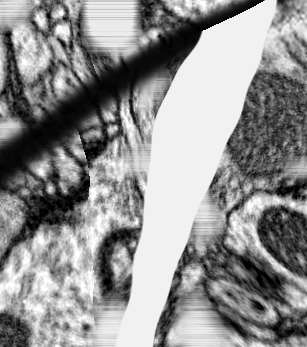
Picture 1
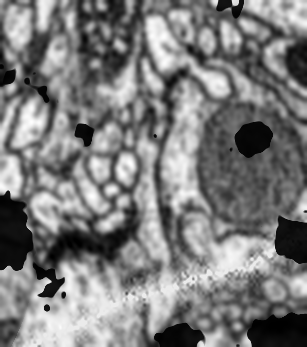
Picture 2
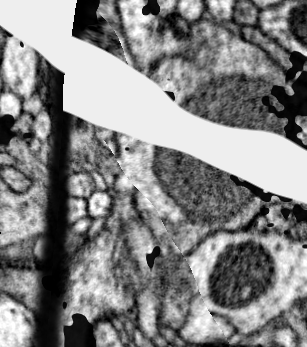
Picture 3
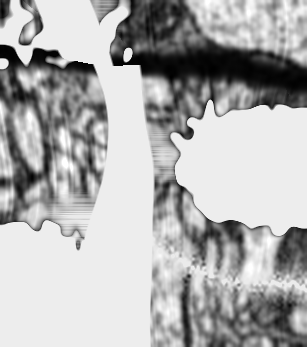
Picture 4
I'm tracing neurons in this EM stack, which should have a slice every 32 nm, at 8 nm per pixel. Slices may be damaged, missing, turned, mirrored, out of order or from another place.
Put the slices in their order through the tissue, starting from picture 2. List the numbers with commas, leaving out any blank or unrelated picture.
2, 4, 3, 1

